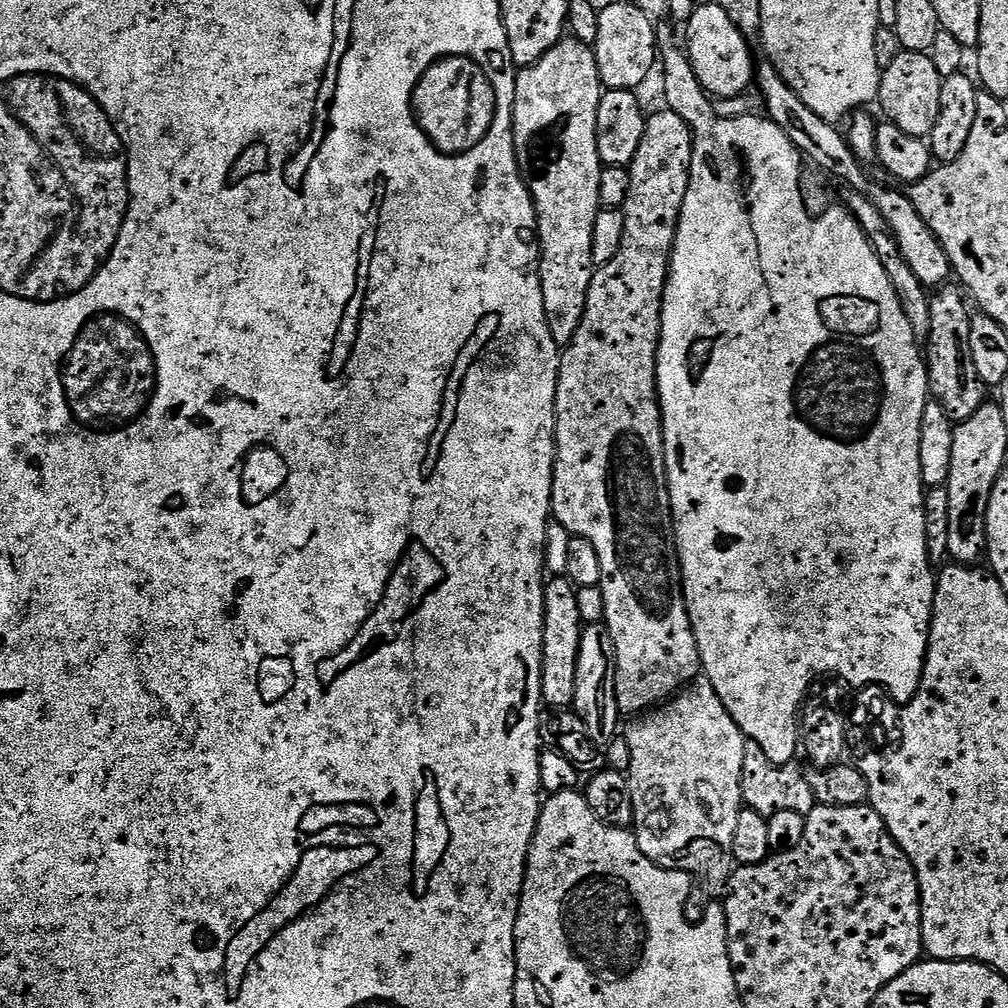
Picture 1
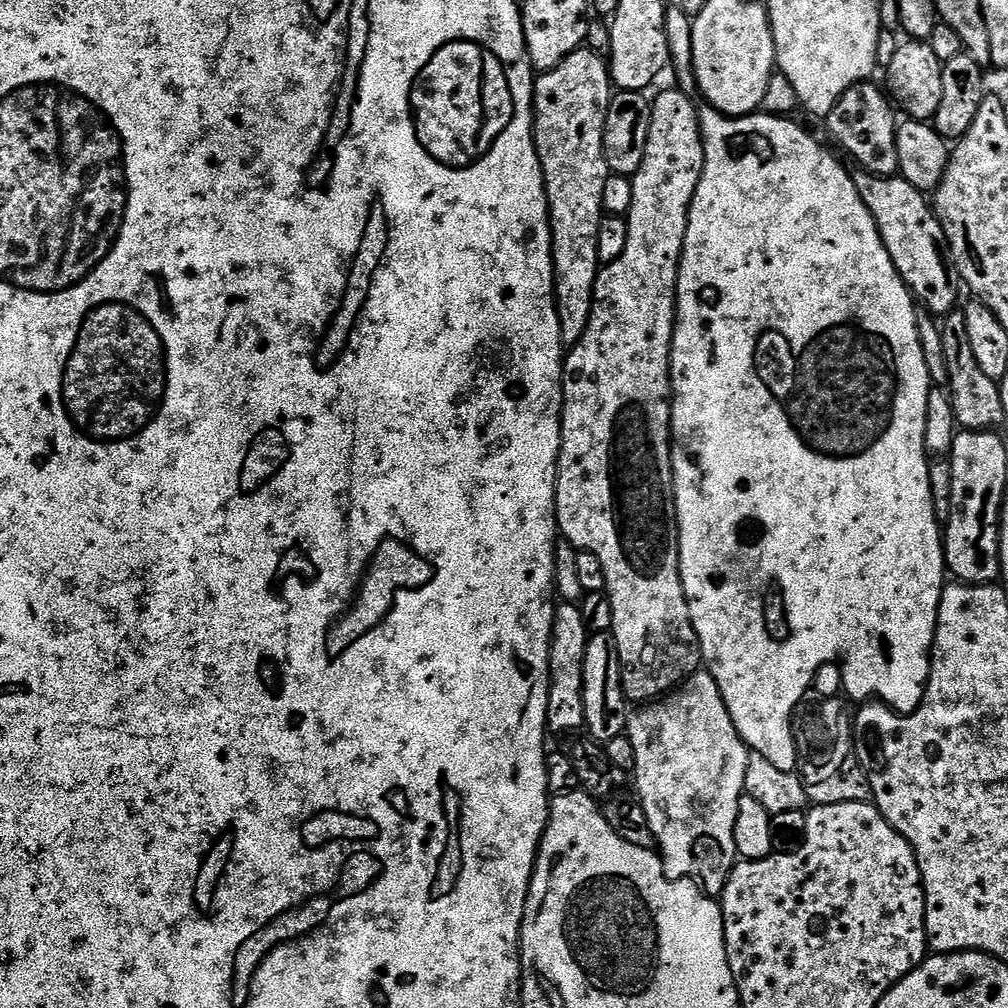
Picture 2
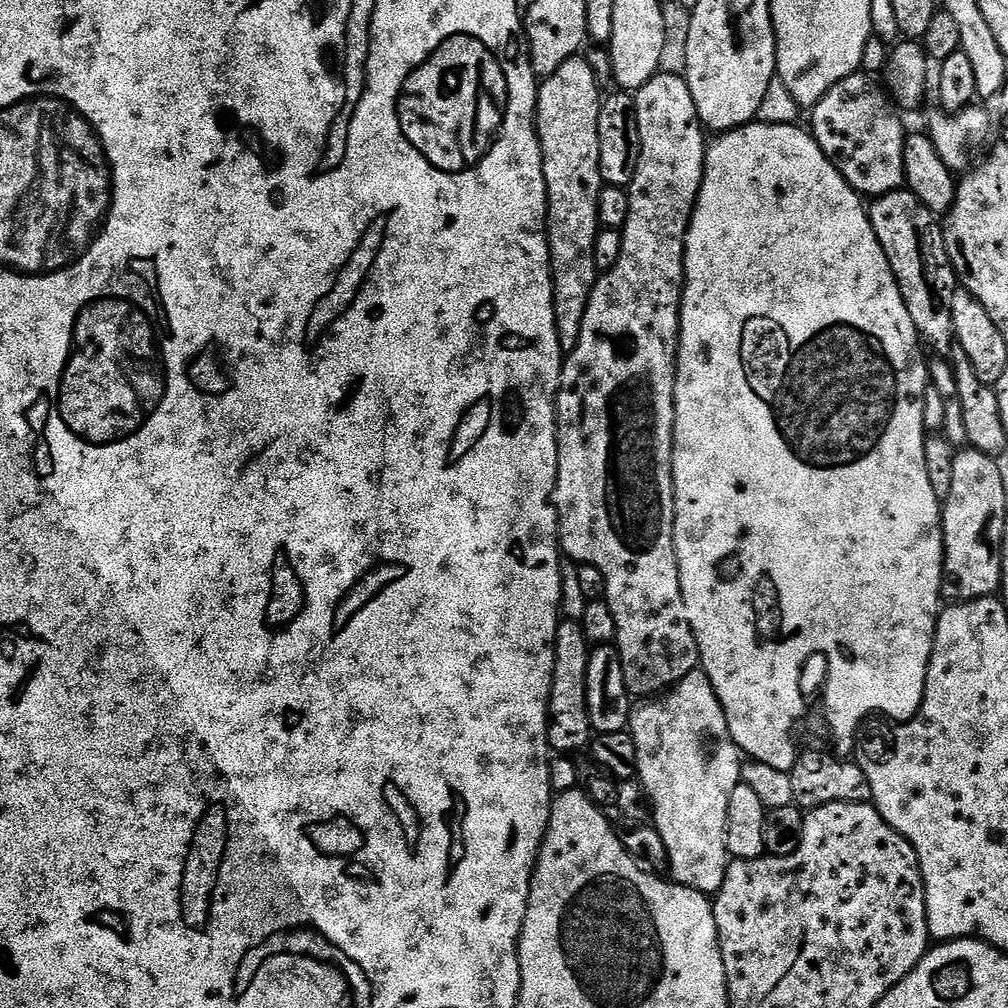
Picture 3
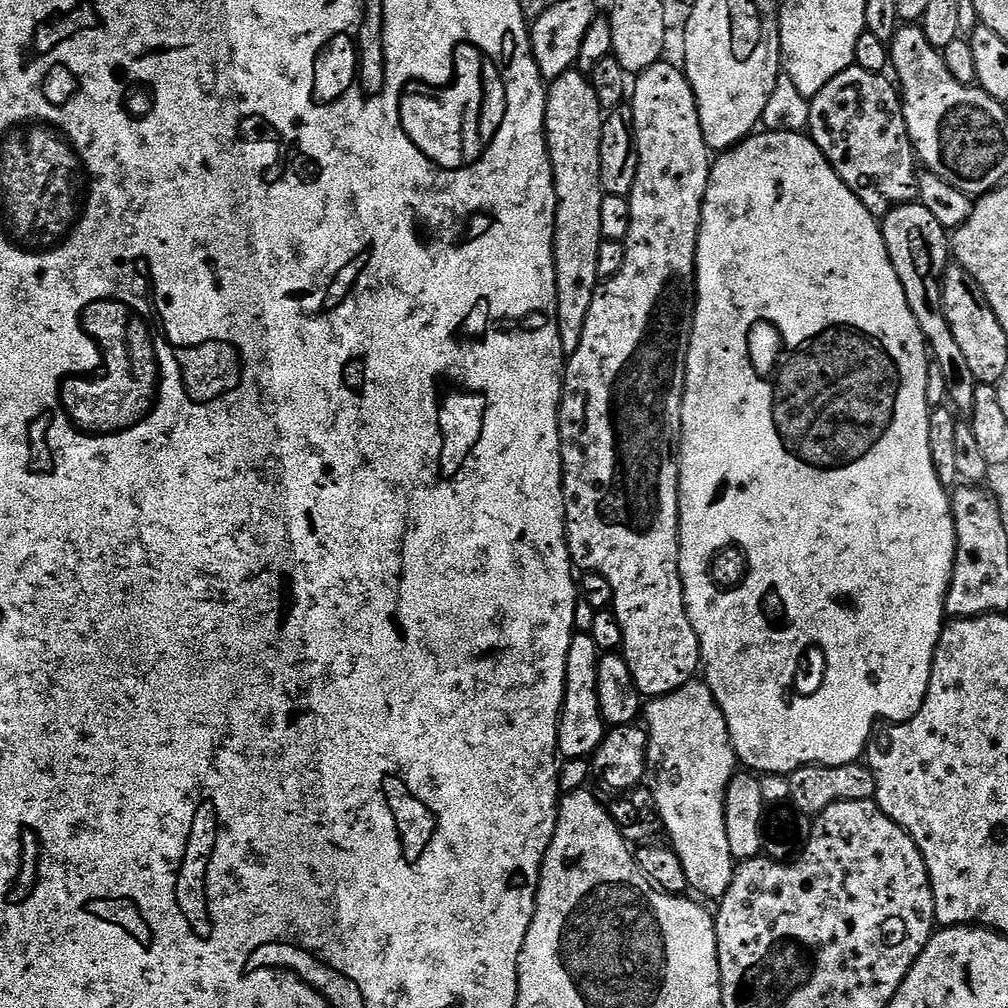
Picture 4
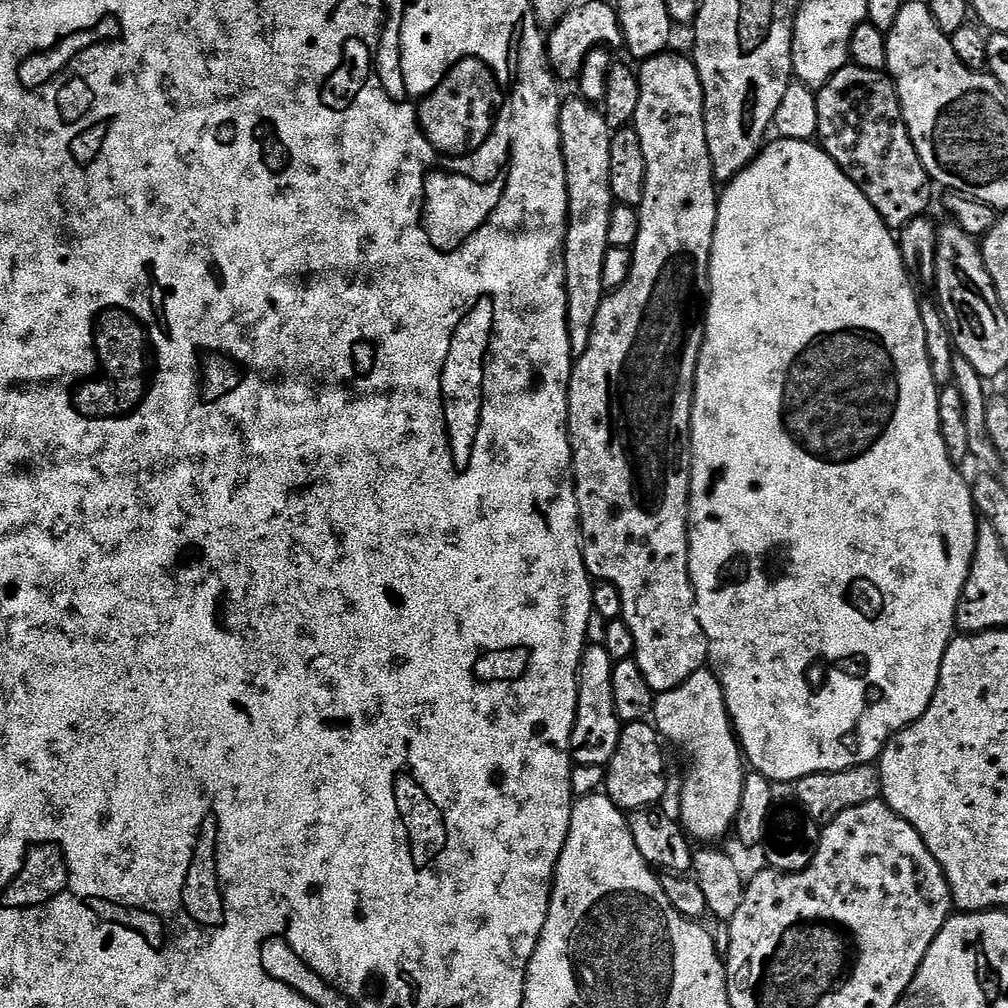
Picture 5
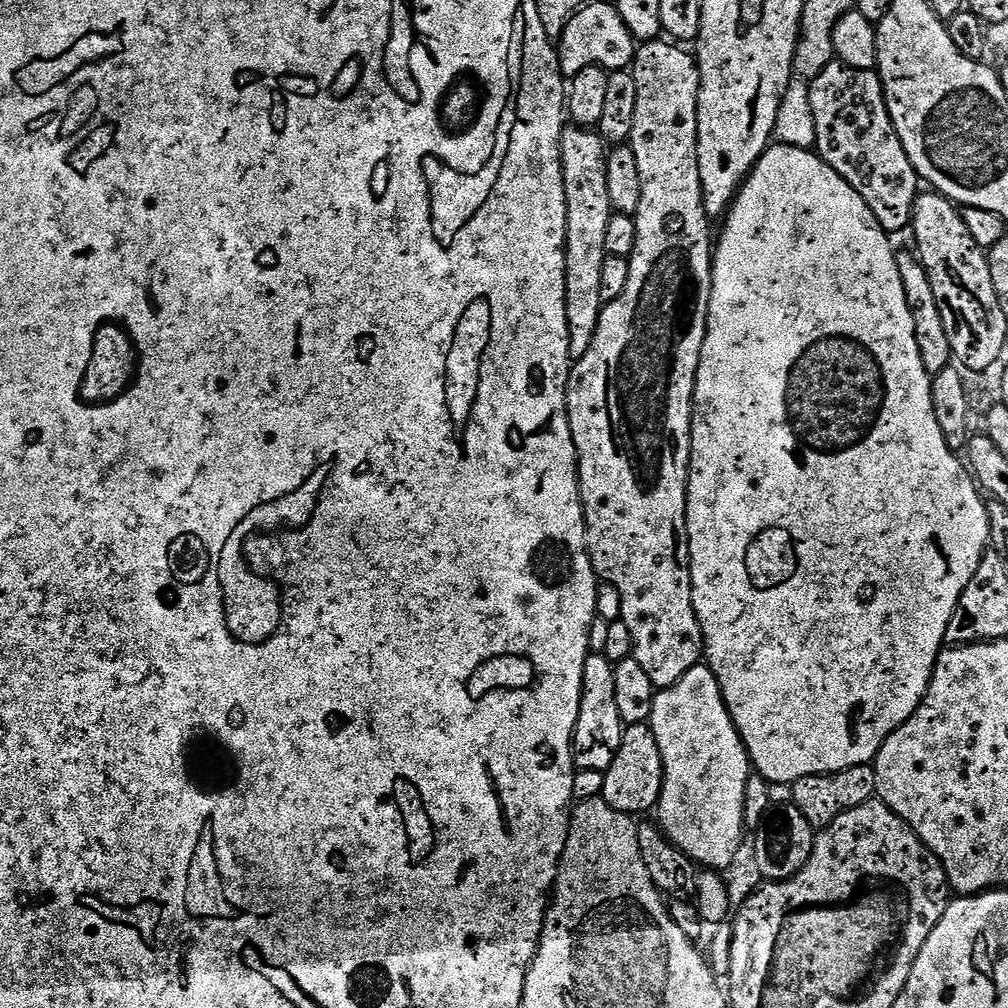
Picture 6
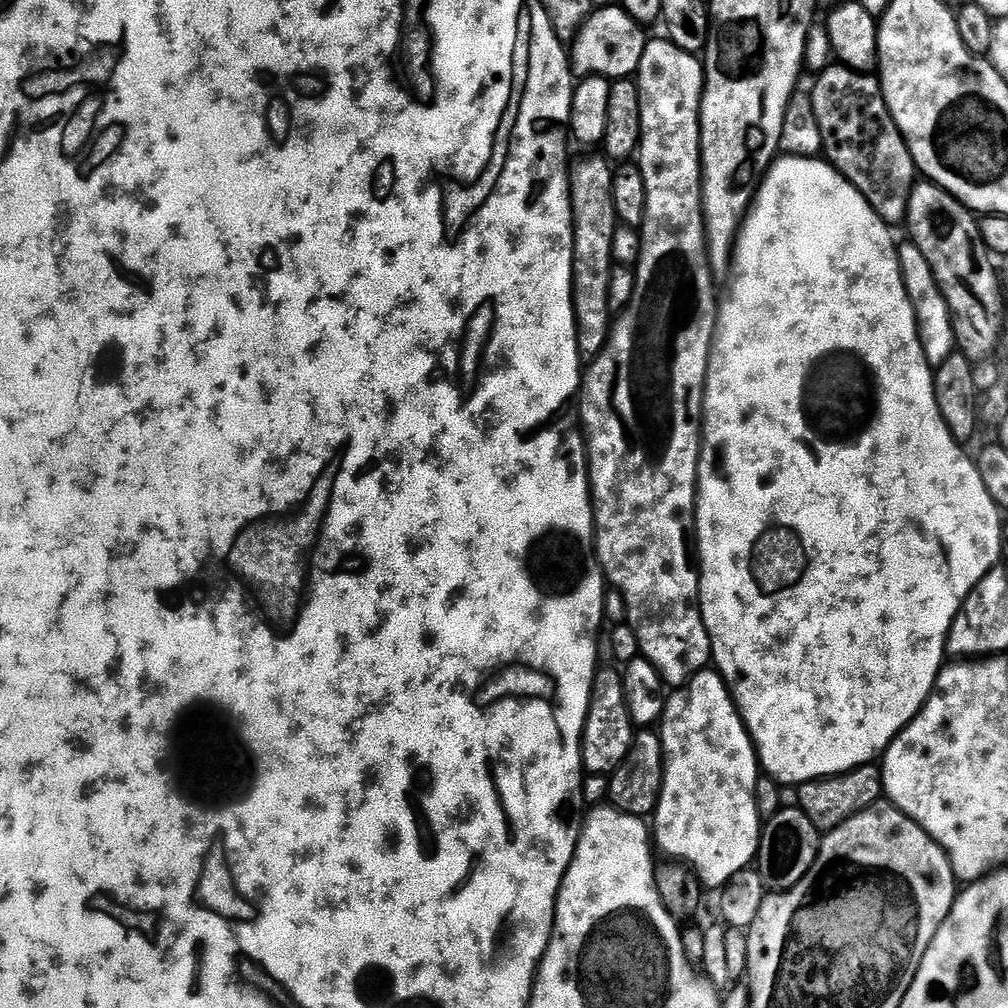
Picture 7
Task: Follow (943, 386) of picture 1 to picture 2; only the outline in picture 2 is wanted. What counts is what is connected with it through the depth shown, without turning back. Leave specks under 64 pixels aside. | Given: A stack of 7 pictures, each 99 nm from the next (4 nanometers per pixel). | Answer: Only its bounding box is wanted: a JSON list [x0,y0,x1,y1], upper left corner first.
[940,310,1006,432]

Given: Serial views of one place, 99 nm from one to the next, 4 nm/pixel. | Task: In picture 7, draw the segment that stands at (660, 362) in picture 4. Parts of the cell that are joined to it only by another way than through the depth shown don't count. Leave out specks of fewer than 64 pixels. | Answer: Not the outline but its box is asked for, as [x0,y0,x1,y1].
[578,38,718,686]

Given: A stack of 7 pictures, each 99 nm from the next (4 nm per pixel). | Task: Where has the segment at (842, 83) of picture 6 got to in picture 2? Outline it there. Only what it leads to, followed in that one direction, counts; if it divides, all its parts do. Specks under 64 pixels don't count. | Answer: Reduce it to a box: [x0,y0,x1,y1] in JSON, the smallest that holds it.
[822,82,898,176]

